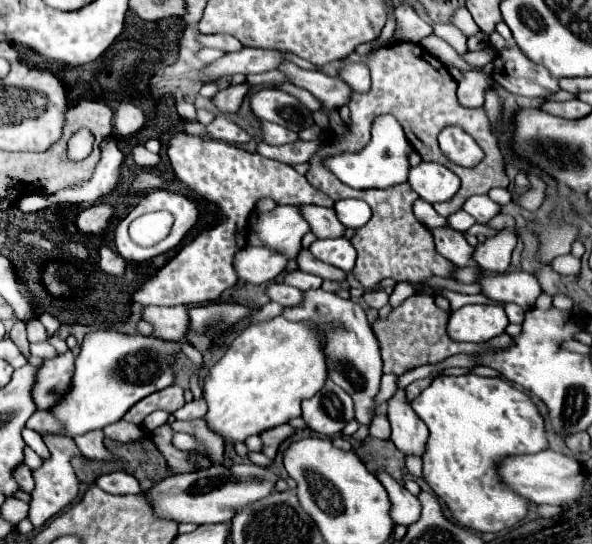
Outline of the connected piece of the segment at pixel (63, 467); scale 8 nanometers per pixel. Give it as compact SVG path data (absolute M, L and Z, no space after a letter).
M46 435L44 443L50 449L50 457L46 461L42 461L42 465L38 469L32 471L34 491L32 491L32 499L30 499L30 513L28 513L28 517L30 517L34 527L42 527L50 517L54 517L64 507L68 507L76 499L78 485L80 485L80 481L76 479L74 469L70 465L72 457L82 457L82 453L78 453L78 447L74 445L74 439L62 437L62 435Z

